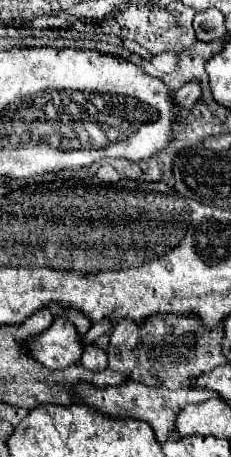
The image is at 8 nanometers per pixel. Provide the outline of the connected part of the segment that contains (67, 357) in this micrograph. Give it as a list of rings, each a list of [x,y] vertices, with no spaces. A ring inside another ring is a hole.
[[[56,316],[44,332],[26,338],[24,346],[26,354],[52,370],[76,364],[82,356],[82,344],[76,336],[76,328],[66,324],[66,320],[60,320],[60,316]]]

